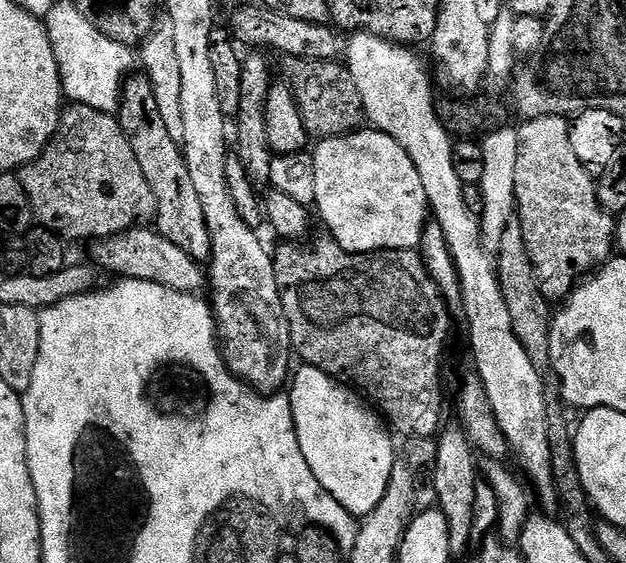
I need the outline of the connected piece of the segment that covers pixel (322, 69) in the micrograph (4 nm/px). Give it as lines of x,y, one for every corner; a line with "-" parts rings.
286,58
284,63
286,75
284,78
293,91
305,127
314,140
345,135
358,130
366,122
363,101
359,97
359,89
355,89
355,81
348,66
337,61
324,63
290,58

